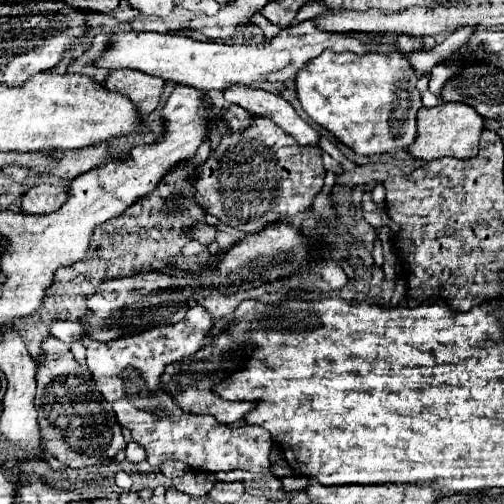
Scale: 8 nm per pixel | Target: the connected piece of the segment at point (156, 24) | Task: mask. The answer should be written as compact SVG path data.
M135 19L131 23L135 31L157 31L157 33L169 33L169 27L163 19Z

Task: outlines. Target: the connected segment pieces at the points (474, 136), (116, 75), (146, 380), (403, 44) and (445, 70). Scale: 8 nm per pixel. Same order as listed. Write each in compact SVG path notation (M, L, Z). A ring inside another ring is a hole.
M441 103L431 109L421 107L417 113L417 139L407 151L421 161L433 161L439 157L471 159L479 151L479 135L483 131L483 117L469 105Z
M117 69L109 73L103 85L109 91L125 93L125 97L129 97L137 105L141 117L147 117L157 107L165 81L133 69Z
M201 305L189 307L183 321L165 327L153 327L139 335L121 337L111 343L87 343L87 367L105 401L111 403L121 427L127 427L133 441L147 451L147 461L159 467L163 461L183 461L195 471L219 473L245 469L251 473L269 473L271 435L257 425L221 425L211 415L187 415L177 403L159 389L159 377L167 363L197 353L207 345L207 331L213 317Z
M381 33L381 35L383 35L383 37L391 37L391 39L395 39L395 45L397 45L401 51L405 51L405 53L411 53L413 49L423 47L423 43L421 43L419 37L407 37L407 35L403 35L403 37L395 37L395 35L385 35L385 33Z
M435 65L431 71L431 79L429 79L429 91L433 95L439 95L441 87L445 85L447 79L449 79L449 67L447 65Z

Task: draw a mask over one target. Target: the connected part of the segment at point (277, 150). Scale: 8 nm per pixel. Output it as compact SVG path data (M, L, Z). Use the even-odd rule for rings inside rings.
M255 117L249 129L239 133L225 133L221 137L221 143L215 149L211 149L205 165L197 167L193 185L195 185L197 203L209 215L215 215L223 225L229 225L243 233L257 233L273 221L285 221L309 209L315 195L319 195L323 189L323 179L325 179L325 169L321 161L321 149L317 145L303 147L283 129L273 125L273 121L265 117Z

